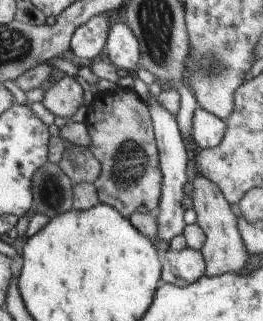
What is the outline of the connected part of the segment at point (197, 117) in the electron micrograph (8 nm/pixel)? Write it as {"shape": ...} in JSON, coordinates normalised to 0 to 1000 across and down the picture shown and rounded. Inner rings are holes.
{"shape":[[[753,333],[738,352],[734,436],[764,461],[821,461],[856,424],[856,383],[776,333]]]}

